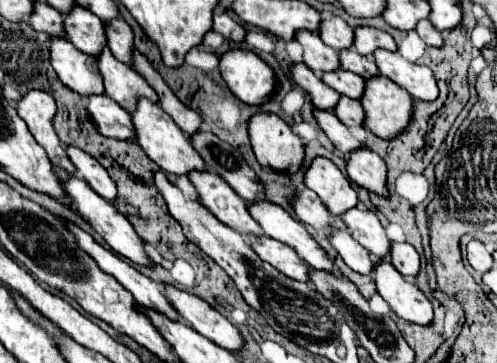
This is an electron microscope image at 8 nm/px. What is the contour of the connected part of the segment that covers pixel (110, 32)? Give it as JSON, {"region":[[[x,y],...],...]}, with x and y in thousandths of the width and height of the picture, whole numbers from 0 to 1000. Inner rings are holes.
{"region":[[[225,55],[221,66],[213,66],[213,99],[217,99],[217,132],[225,138],[225,149],[258,176],[262,187],[270,187],[270,94],[266,77],[249,61],[249,55]]]}

